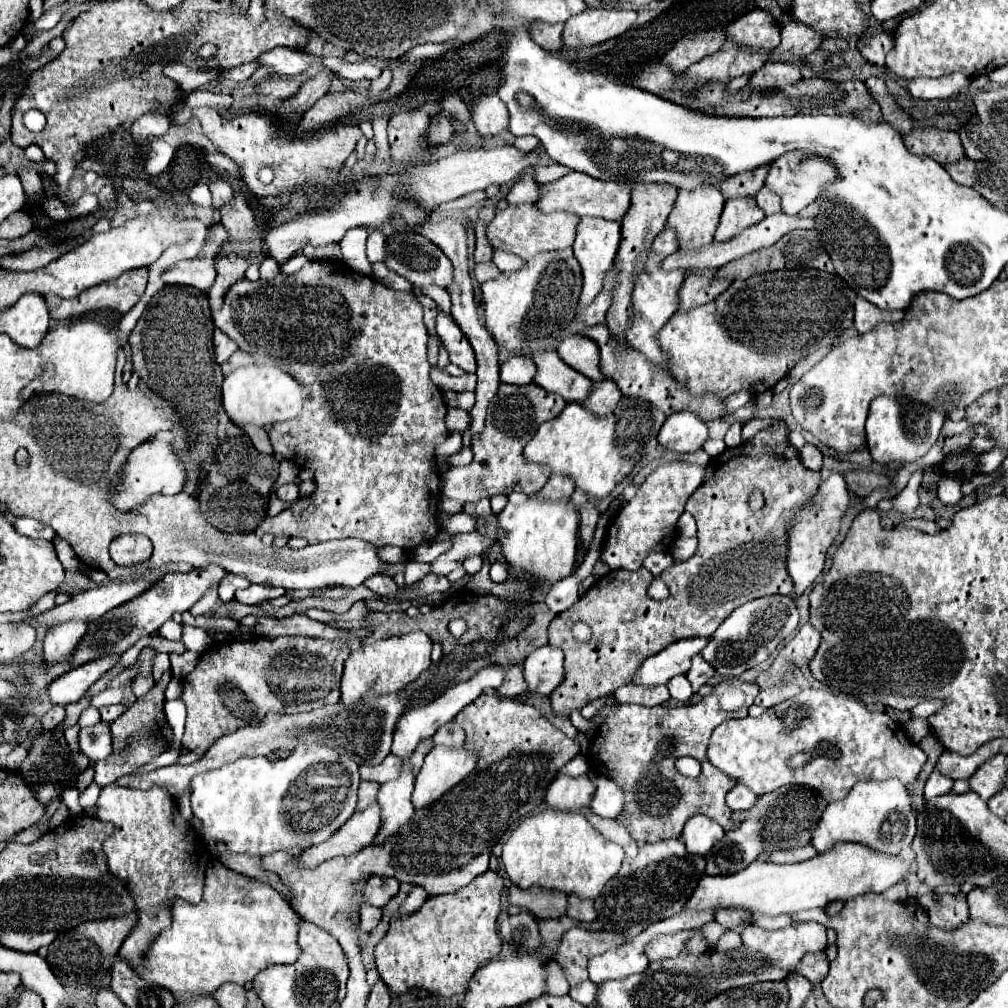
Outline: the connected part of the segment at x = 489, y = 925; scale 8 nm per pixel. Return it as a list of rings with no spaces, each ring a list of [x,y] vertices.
[[[488,870],[454,894],[428,898],[418,912],[406,918],[400,918],[396,912],[390,920],[388,934],[374,950],[376,968],[390,992],[400,996],[412,988],[424,988],[444,998],[464,992],[474,972],[502,950],[496,932],[502,886],[502,878]]]

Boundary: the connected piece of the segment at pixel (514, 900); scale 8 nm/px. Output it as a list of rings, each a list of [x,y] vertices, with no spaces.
[[[516,884],[508,890],[508,902],[518,908],[530,910],[538,920],[542,918],[560,918],[568,908],[568,894],[560,890],[548,890],[540,886],[518,888]]]

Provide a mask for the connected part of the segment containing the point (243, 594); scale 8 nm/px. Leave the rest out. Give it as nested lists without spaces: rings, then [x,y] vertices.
[[[250,584],[248,588],[236,592],[236,600],[238,600],[240,604],[250,604],[250,606],[254,606],[254,604],[260,604],[260,602],[264,602],[264,600],[280,598],[280,596],[284,596],[284,592],[286,592],[286,590],[282,590],[282,588]]]

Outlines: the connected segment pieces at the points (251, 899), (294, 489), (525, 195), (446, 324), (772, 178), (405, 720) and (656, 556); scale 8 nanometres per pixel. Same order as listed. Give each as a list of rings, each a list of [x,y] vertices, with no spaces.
[[[210,866],[206,872],[202,900],[198,904],[188,904],[186,900],[174,900],[170,930],[160,932],[152,940],[146,954],[142,956],[142,962],[132,964],[132,970],[140,978],[170,990],[178,1002],[190,1000],[198,994],[206,994],[206,992],[212,994],[226,982],[244,986],[260,970],[268,966],[292,964],[300,954],[296,942],[298,928],[300,928],[298,914],[272,886],[242,876],[234,870],[228,870],[226,866]]]
[[[296,484],[276,486],[274,492],[276,492],[276,496],[278,496],[280,500],[296,500],[296,498],[298,498],[298,486],[296,486]]]
[[[524,174],[524,176],[520,176],[520,180],[514,182],[506,200],[510,204],[522,204],[522,202],[536,202],[538,196],[540,196],[538,182],[530,174]]]
[[[440,314],[436,318],[436,332],[444,344],[444,348],[450,354],[450,362],[456,364],[458,368],[462,368],[468,374],[476,372],[476,362],[474,362],[474,350],[470,346],[470,342],[466,340],[466,336],[462,334],[462,330],[456,326],[452,316]]]
[[[794,150],[786,152],[772,164],[766,178],[766,186],[770,186],[770,190],[774,190],[782,198],[782,212],[796,216],[802,208],[806,208],[820,196],[824,184],[830,184],[838,178],[838,168],[828,158],[822,158],[818,154],[802,154],[802,150]]]
[[[490,666],[490,668],[484,668],[480,670],[476,676],[472,676],[468,682],[462,682],[462,684],[456,684],[454,688],[448,688],[442,696],[438,696],[436,700],[424,704],[424,706],[416,706],[408,712],[404,712],[396,724],[396,730],[394,730],[394,744],[392,744],[392,754],[396,756],[406,756],[408,752],[412,752],[416,748],[416,744],[424,738],[430,738],[434,736],[434,732],[444,724],[444,722],[450,722],[456,718],[458,712],[462,712],[470,702],[474,702],[484,688],[492,688],[492,690],[498,690],[498,686],[502,684],[502,678],[504,678],[504,666]]]
[[[650,552],[644,558],[644,568],[650,570],[654,576],[658,576],[664,568],[668,568],[674,562],[674,558],[668,552]]]

